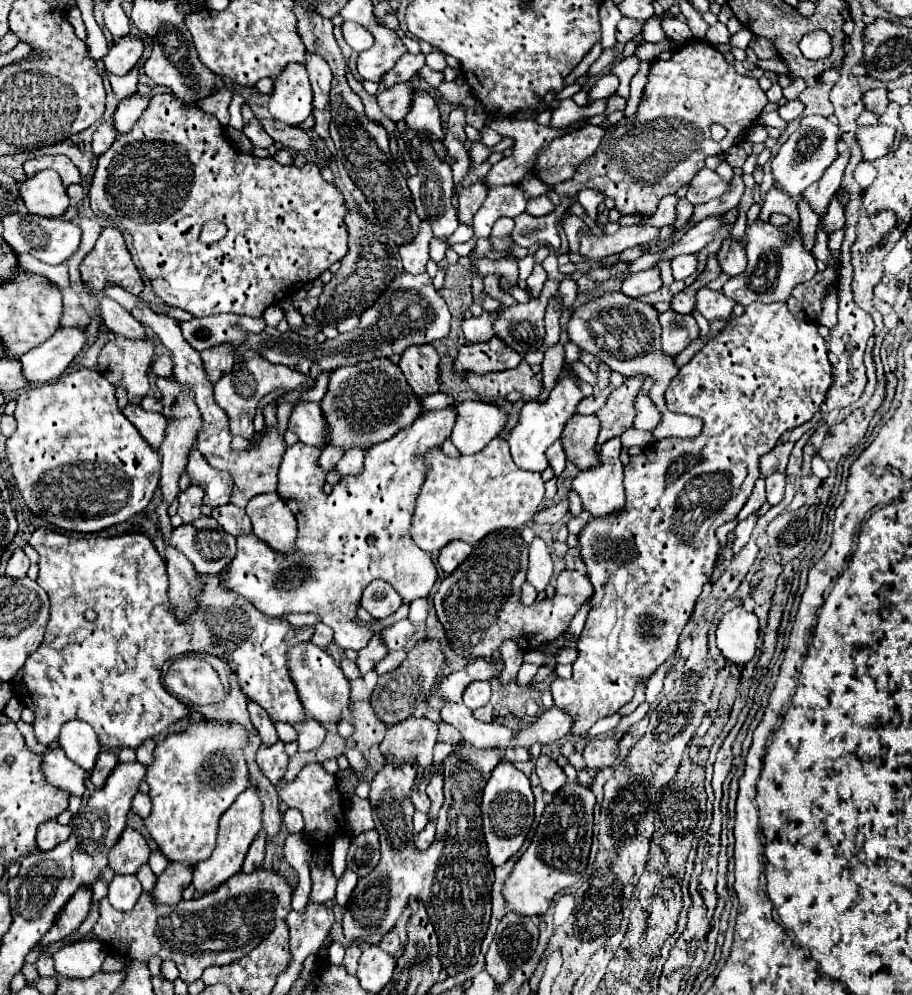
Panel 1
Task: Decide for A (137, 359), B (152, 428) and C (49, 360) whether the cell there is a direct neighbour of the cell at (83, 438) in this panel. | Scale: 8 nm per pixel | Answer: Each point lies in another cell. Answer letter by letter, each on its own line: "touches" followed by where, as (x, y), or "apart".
A: touches (105, 378)
B: touches (138, 432)
C: touches (51, 381)

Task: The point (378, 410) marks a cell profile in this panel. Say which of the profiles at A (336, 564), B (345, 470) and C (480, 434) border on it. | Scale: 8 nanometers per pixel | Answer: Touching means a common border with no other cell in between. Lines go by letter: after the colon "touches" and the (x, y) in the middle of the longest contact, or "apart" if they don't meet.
A: touches (395, 433)
B: touches (355, 446)
C: apart

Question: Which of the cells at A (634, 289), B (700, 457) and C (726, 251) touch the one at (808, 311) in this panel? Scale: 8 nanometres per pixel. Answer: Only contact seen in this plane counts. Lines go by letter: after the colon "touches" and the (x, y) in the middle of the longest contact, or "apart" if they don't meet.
A: apart
B: touches (797, 317)
C: apart

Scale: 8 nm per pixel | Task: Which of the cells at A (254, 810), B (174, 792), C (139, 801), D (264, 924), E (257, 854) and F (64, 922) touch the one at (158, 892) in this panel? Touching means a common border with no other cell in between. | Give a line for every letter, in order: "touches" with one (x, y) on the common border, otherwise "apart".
A: touches (192, 874)
B: touches (182, 862)
C: apart
D: touches (161, 903)
E: apart
F: apart

